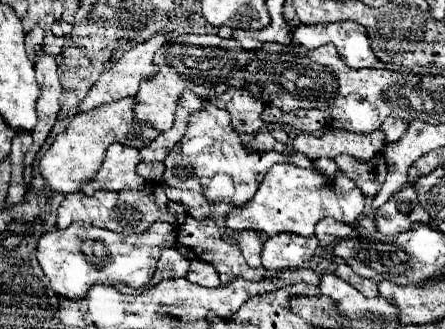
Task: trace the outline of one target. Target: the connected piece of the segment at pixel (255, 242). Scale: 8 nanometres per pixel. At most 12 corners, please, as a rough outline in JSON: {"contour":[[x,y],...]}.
{"contour":[[237,234],[237,244],[251,268],[261,266],[261,234]]}

